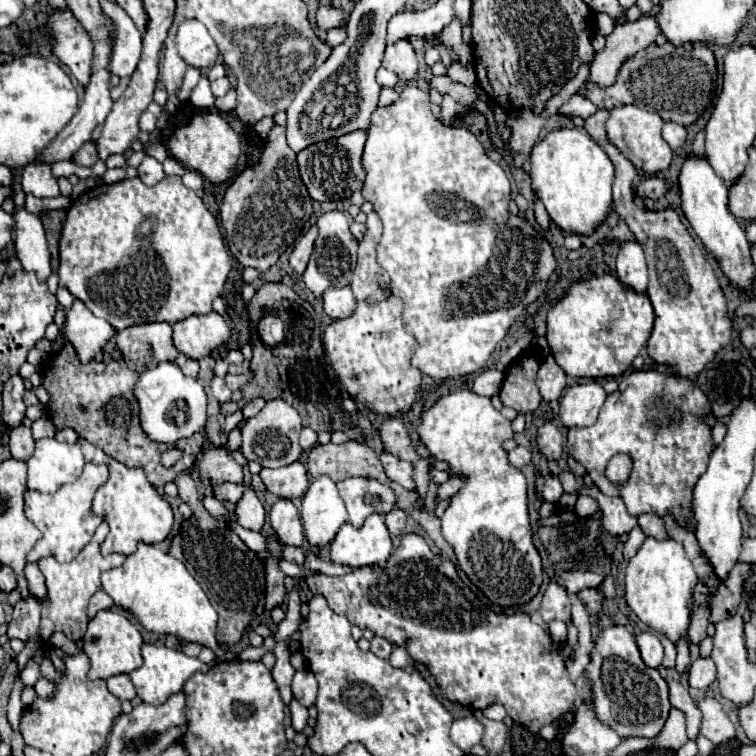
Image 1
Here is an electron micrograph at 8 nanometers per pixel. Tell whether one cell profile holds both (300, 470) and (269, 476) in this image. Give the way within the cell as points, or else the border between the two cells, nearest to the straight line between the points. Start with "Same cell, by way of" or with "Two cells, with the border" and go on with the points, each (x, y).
Same cell, by way of (285, 474)

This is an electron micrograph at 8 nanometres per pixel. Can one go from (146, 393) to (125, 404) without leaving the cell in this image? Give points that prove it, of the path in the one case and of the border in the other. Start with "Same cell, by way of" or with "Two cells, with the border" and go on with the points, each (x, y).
Two cells, with the border (140, 373), (132, 393), (138, 402), (138, 415), (142, 431), (153, 442), (177, 445), (184, 439), (189, 439), (198, 433), (204, 433)

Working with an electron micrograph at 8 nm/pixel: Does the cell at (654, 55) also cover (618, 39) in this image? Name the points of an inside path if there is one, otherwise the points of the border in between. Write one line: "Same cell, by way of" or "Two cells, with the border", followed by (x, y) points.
Two cells, with the border (588, 81), (599, 84), (602, 87), (614, 84), (617, 72), (621, 69), (623, 62), (655, 43)

